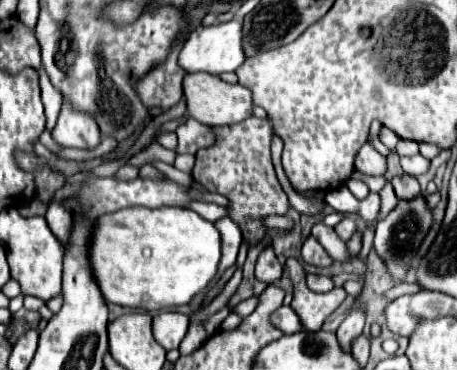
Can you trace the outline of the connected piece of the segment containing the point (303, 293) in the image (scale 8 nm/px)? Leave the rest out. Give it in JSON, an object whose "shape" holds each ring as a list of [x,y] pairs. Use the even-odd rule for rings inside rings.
{"shape":[[[289,259],[287,261],[287,271],[295,283],[293,291],[293,303],[291,309],[297,313],[303,329],[307,331],[319,331],[327,315],[331,315],[347,297],[343,287],[333,287],[329,293],[313,293],[305,283],[303,283],[303,267],[299,261]]]}

